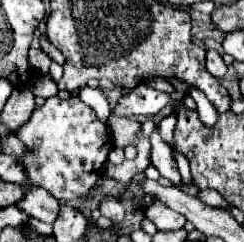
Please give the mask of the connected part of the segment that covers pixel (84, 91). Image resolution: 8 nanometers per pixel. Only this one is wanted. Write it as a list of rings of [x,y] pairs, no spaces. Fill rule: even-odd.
[[[85,86],[79,92],[79,97],[86,105],[90,105],[90,107],[96,111],[96,115],[98,115],[98,119],[100,119],[102,123],[108,121],[110,107],[108,107],[108,101],[106,101],[106,97],[102,95],[102,92],[97,88]]]

